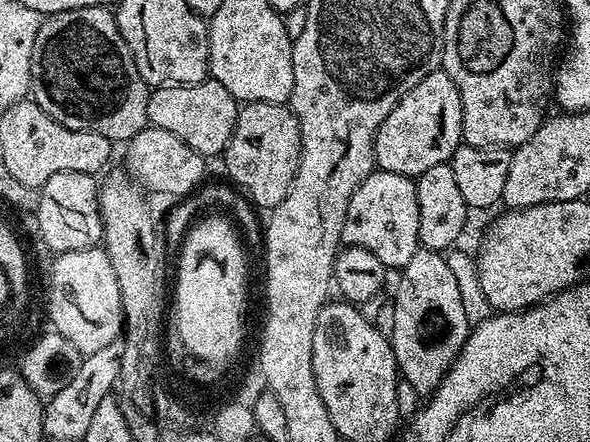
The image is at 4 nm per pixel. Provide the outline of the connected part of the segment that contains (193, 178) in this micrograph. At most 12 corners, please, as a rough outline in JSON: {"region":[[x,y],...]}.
{"region":[[172,131],[125,142],[125,172],[171,199],[203,184],[207,158]]}

